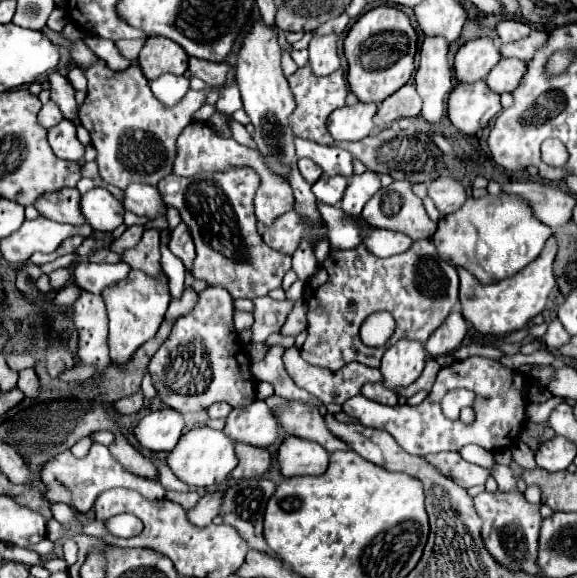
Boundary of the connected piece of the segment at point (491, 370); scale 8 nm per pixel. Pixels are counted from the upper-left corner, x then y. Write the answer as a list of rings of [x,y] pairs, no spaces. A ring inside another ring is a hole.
[[[469,356],[465,360],[453,362],[451,366],[443,368],[437,376],[437,382],[429,396],[417,404],[417,406],[383,406],[375,400],[365,398],[363,394],[357,394],[349,398],[343,404],[343,412],[349,416],[361,420],[363,426],[369,428],[381,428],[389,432],[395,442],[409,454],[415,456],[425,456],[425,454],[437,454],[443,450],[453,450],[457,452],[465,444],[477,444],[485,450],[501,450],[501,448],[511,448],[515,440],[519,438],[523,424],[527,422],[527,406],[529,406],[529,378],[519,376],[515,370],[503,366],[497,360],[483,358],[483,356]],[[453,388],[467,388],[475,392],[475,402],[473,402],[473,412],[475,420],[471,424],[463,424],[461,420],[449,420],[443,418],[441,414],[441,398]]]

